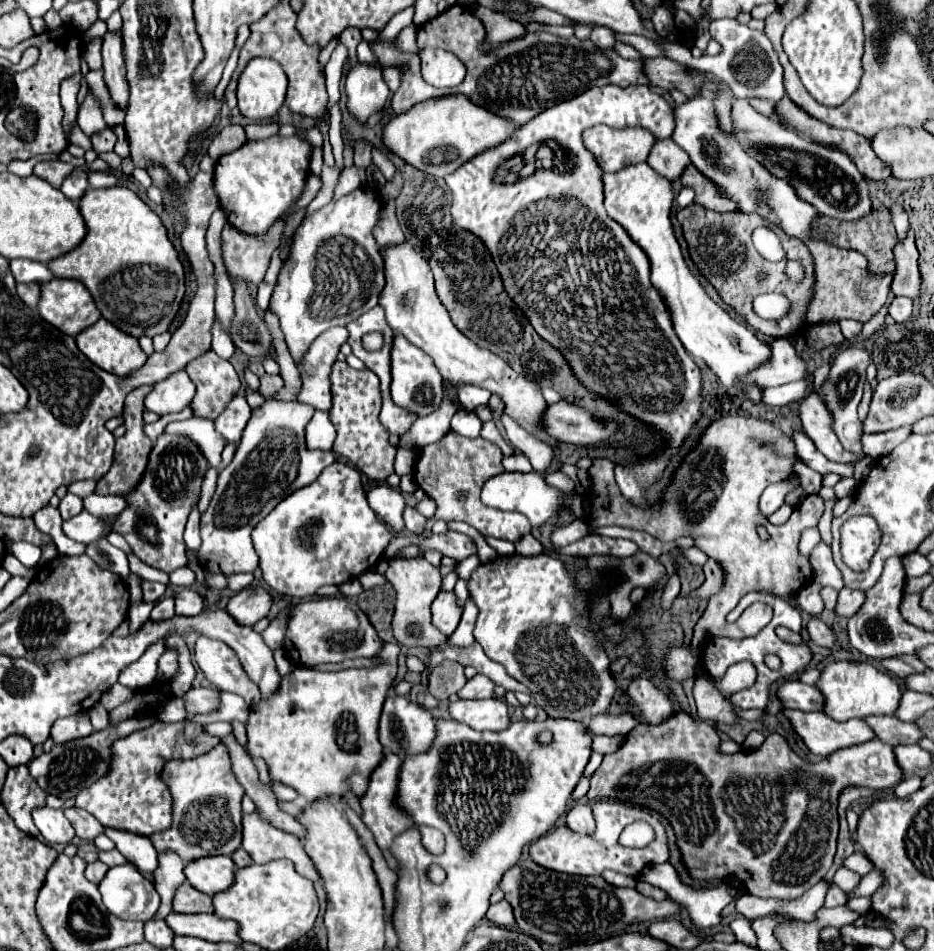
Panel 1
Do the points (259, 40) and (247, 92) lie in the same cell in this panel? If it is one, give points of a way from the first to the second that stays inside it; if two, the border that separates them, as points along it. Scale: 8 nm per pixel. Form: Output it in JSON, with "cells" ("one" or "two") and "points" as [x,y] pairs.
{"cells":"two","points":[[237,106],[236,89],[239,76],[246,68],[246,65],[256,57],[273,59],[282,66],[288,79],[285,103]]}

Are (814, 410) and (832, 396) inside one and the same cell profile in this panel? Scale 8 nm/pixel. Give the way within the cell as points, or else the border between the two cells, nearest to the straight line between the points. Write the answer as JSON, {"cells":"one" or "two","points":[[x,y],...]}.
{"cells":"two","points":[[813,392],[820,396],[823,404],[826,404],[826,407],[829,409],[832,431],[840,440],[842,447],[854,452],[859,457]]}

